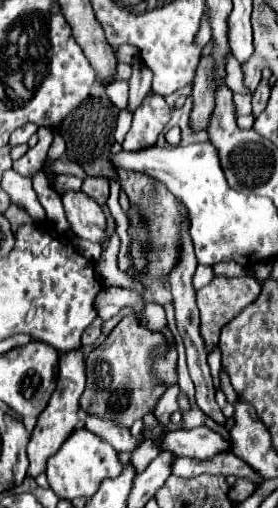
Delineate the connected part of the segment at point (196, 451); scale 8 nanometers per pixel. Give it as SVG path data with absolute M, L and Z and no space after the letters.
M207 426L191 428L191 430L171 430L163 438L161 450L175 450L179 456L207 460L215 454L231 450L231 440L225 440L221 434L213 432Z

